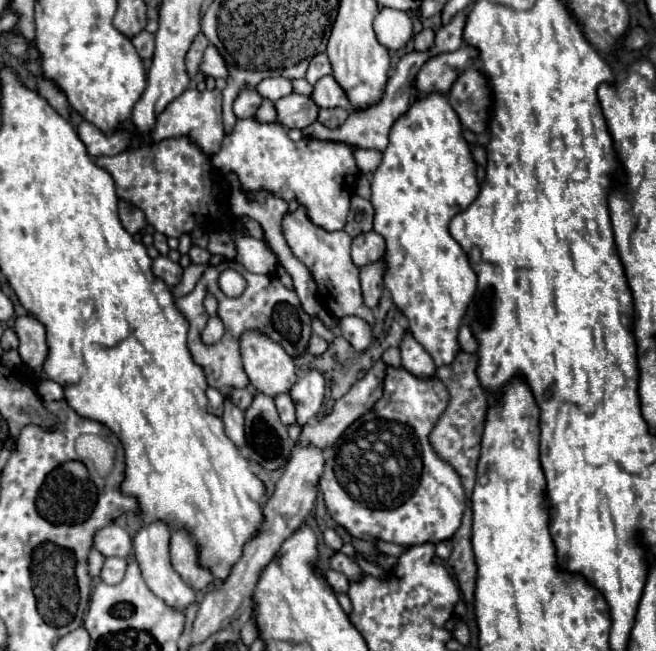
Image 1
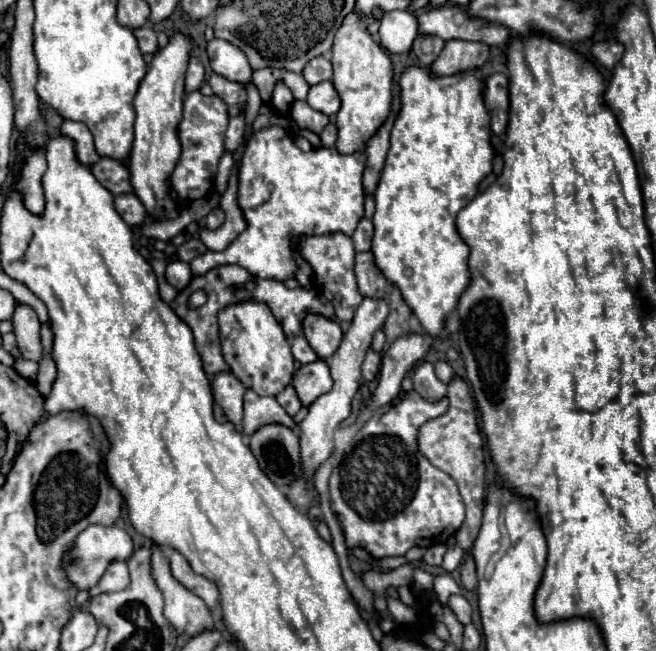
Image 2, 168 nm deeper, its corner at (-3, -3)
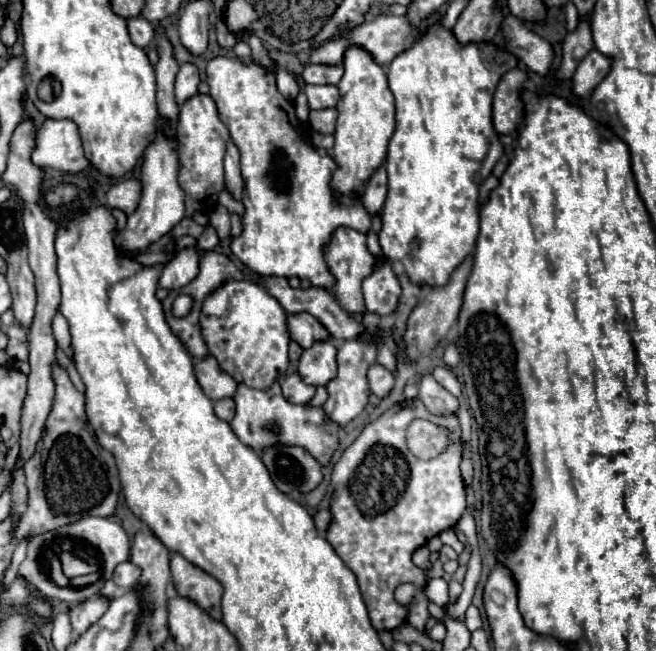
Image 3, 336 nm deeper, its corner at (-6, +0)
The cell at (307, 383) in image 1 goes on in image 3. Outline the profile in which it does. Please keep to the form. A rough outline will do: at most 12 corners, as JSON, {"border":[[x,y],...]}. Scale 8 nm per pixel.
{"border":[[317,341],[301,353],[299,375],[327,385],[337,375],[337,347]]}

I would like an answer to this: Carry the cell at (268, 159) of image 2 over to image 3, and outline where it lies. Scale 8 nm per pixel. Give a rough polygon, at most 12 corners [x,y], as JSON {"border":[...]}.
{"border":[[207,65],[241,153],[243,233],[263,277],[331,291],[337,227],[371,229],[357,195],[333,203],[335,161],[295,119],[275,73]]}

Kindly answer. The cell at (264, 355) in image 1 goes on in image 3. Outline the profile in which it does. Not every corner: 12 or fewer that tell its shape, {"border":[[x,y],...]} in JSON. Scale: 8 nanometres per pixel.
{"border":[[259,283],[203,301],[209,355],[267,389],[289,365],[287,315]]}

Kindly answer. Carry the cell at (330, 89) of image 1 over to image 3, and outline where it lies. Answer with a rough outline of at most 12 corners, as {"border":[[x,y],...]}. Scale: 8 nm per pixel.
{"border":[[307,85],[309,109],[335,107],[333,85]]}

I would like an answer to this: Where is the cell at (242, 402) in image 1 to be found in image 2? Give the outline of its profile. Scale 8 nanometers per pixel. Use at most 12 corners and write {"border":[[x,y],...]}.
{"border":[[244,396],[244,434],[264,424],[294,428],[294,420],[272,396]]}

